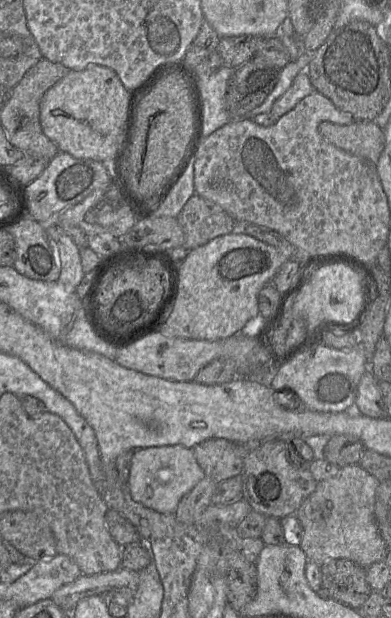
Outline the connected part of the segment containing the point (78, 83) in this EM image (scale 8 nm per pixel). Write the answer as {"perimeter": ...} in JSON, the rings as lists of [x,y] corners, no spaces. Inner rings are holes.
{"perimeter":[[[89,65],[83,70],[71,70],[43,95],[40,102],[41,128],[61,152],[77,159],[103,162],[110,172],[132,96],[110,68]]]}

